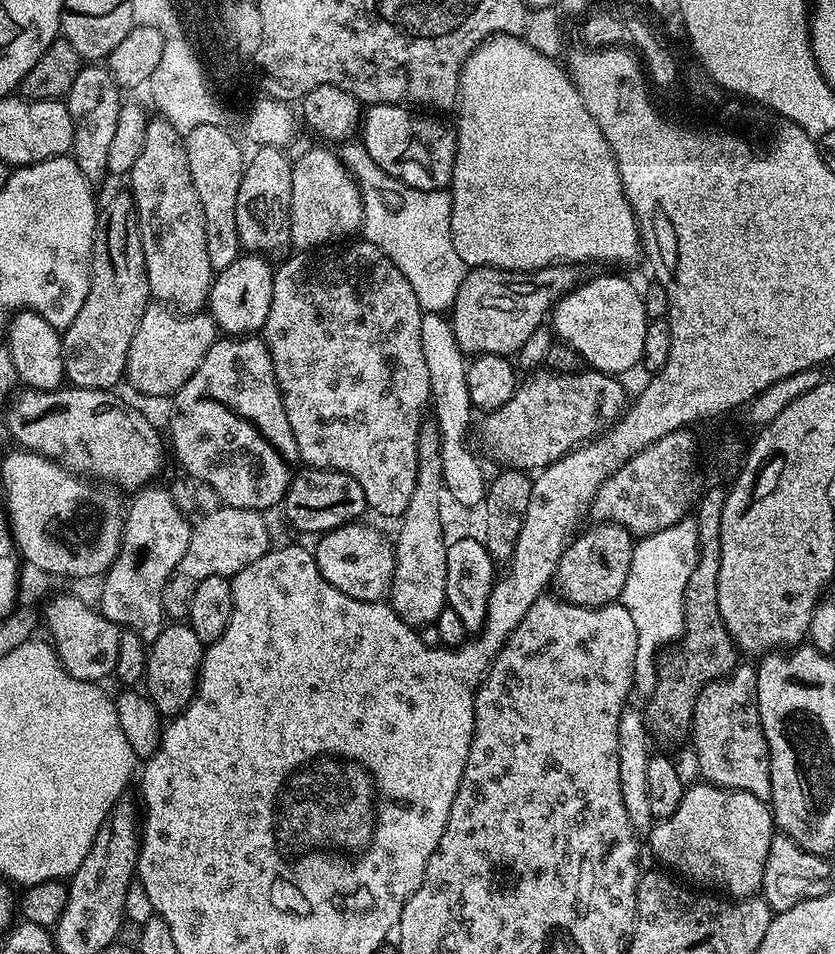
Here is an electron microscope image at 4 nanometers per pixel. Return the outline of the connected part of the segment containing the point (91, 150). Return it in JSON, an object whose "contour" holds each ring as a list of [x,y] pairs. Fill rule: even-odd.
{"contour":[[[88,62],[81,67],[78,78],[74,78],[74,86],[70,86],[66,97],[70,118],[74,122],[71,155],[84,177],[93,182],[99,182],[103,176],[109,175],[110,146],[114,139],[114,126],[118,126],[118,114],[122,107],[120,95],[122,89],[108,73],[107,67],[100,62]]]}

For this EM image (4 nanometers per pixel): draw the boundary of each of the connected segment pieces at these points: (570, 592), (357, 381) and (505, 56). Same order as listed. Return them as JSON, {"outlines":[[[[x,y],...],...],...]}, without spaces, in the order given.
{"outlines":[[[[596,522],[591,526],[593,528],[585,527],[562,554],[554,577],[554,588],[571,604],[601,608],[603,604],[614,604],[620,599],[626,586],[626,574],[630,574],[634,537],[622,524]]],[[[359,242],[345,252],[332,252],[329,256],[313,254],[304,250],[292,254],[281,268],[275,269],[272,281],[274,294],[270,298],[270,314],[266,314],[266,322],[262,329],[262,339],[268,347],[268,357],[272,359],[276,387],[285,404],[286,422],[290,422],[290,430],[294,430],[294,442],[300,451],[299,459],[310,468],[333,468],[335,472],[345,472],[350,478],[362,486],[366,494],[366,502],[371,511],[381,512],[384,516],[400,518],[410,503],[410,494],[414,491],[415,478],[418,476],[418,438],[419,430],[426,420],[424,415],[430,404],[430,370],[426,370],[426,357],[422,355],[422,318],[418,298],[414,298],[414,290],[410,290],[410,282],[378,250],[378,246],[367,242]]],[[[497,34],[483,40],[471,54],[460,71],[460,94],[458,113],[460,121],[454,124],[456,133],[456,161],[452,171],[450,191],[452,193],[452,213],[450,214],[450,234],[458,258],[469,268],[496,267],[506,271],[534,272],[552,264],[581,266],[593,260],[596,264],[632,264],[641,259],[642,245],[640,227],[634,210],[622,190],[622,178],[618,166],[598,122],[590,118],[590,110],[582,102],[578,90],[572,84],[572,78],[563,67],[556,65],[553,57],[534,50],[525,40],[516,36]]]]}

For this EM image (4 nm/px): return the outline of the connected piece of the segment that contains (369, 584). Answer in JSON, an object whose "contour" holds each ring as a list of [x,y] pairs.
{"contour":[[[349,522],[341,528],[331,528],[329,532],[323,533],[314,547],[316,565],[322,578],[326,578],[330,586],[342,590],[342,594],[362,602],[383,601],[391,590],[395,570],[394,544],[378,529],[364,523]]]}

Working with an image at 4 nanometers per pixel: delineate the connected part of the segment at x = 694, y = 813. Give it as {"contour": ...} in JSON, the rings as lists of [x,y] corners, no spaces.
{"contour":[[[697,782],[689,784],[678,802],[678,810],[665,820],[656,820],[646,833],[648,848],[669,869],[680,868],[684,876],[697,880],[700,884],[725,884],[731,895],[747,898],[757,895],[764,887],[766,858],[770,854],[770,842],[774,835],[772,809],[765,801],[754,798],[749,792],[739,792],[733,788],[720,788],[717,784]]]}

